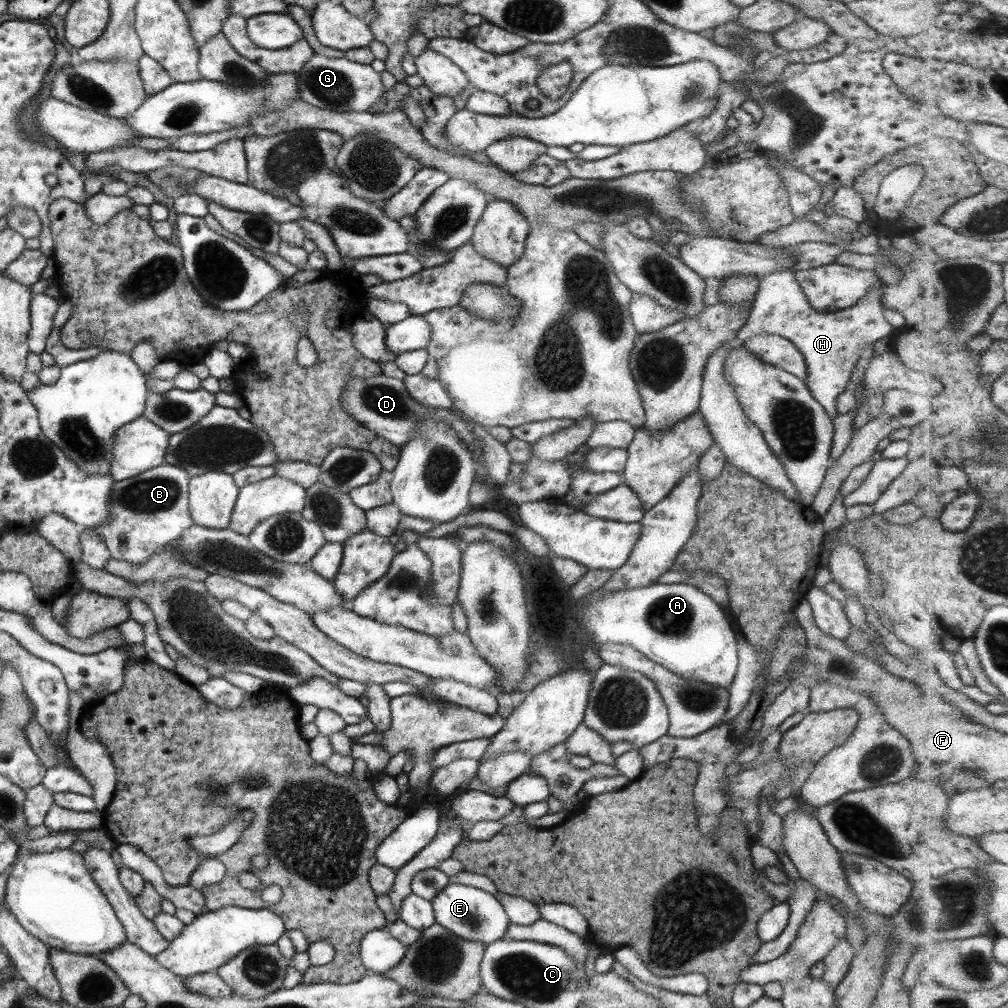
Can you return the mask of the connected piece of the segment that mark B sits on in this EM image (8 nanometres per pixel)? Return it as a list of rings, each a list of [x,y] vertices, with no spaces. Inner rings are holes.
[[[161,464],[131,478],[124,478],[119,482],[113,482],[111,494],[109,494],[108,520],[99,527],[93,528],[94,532],[105,543],[111,558],[127,560],[131,564],[145,562],[159,547],[167,545],[167,542],[179,539],[179,536],[192,526],[192,521],[187,508],[189,475],[181,468],[171,464]]]

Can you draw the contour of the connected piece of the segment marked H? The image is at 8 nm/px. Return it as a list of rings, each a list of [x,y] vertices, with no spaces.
[[[787,269],[773,271],[758,281],[749,317],[737,330],[731,345],[737,347],[743,343],[743,339],[763,333],[786,338],[803,356],[807,368],[804,384],[811,397],[822,406],[825,415],[833,421],[838,416],[834,403],[851,379],[853,367],[861,355],[861,347],[867,343],[875,343],[895,331],[884,319],[885,308],[881,304],[881,291],[884,285],[881,278],[877,278],[877,284],[869,286],[869,290],[853,306],[832,313],[819,313],[813,310],[811,305],[807,304],[801,287],[795,282],[793,273]]]

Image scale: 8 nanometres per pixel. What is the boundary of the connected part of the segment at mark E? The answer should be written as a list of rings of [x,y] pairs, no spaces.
[[[449,883],[431,901],[434,922],[462,940],[481,942],[488,946],[505,938],[508,918],[494,896],[472,886]]]

